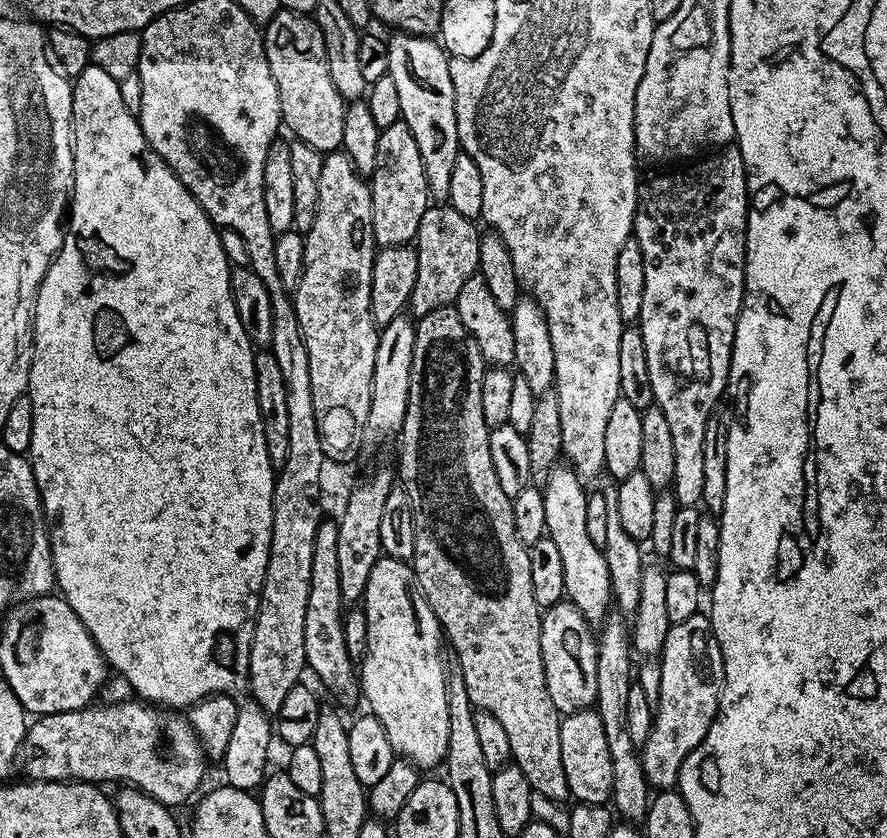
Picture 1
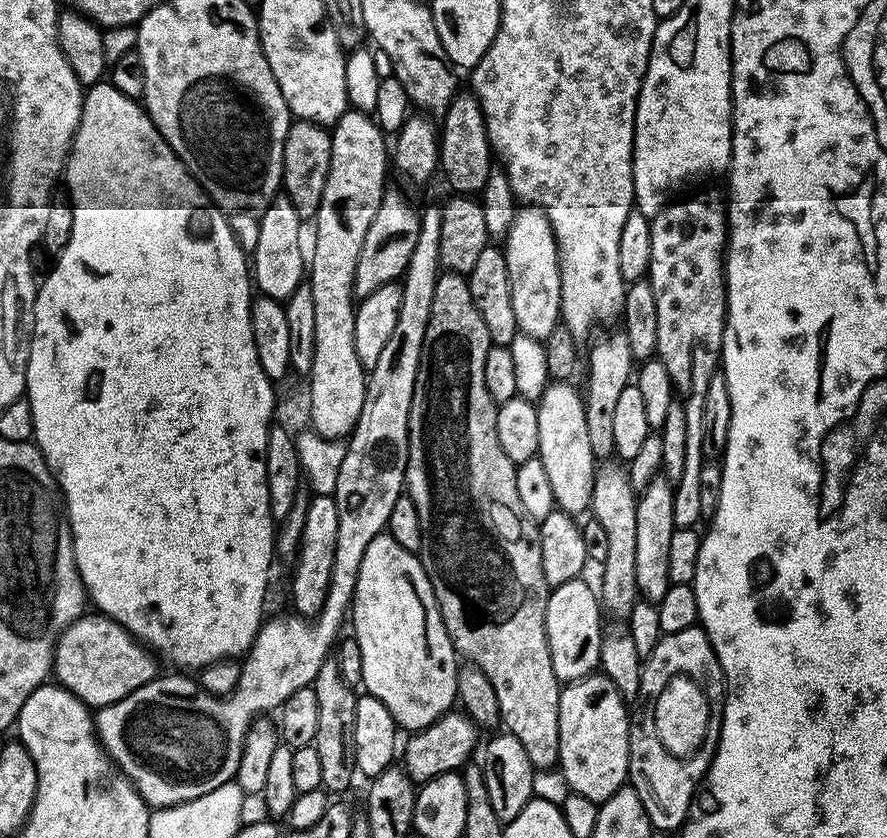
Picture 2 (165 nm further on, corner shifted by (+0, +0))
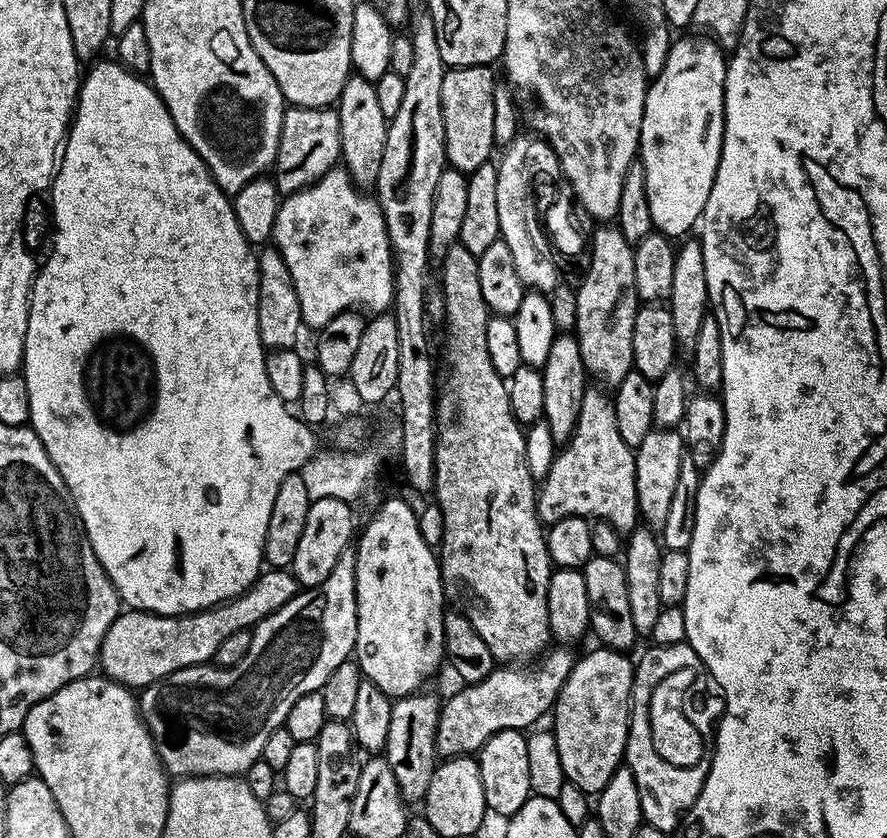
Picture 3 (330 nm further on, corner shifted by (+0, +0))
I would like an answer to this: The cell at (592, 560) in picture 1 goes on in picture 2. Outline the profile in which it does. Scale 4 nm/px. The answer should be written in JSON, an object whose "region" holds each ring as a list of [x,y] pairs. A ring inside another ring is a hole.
{"region":[[[552,382],[541,394],[538,414],[539,458],[546,466],[546,475],[554,490],[556,507],[569,514],[587,513],[592,501],[592,487],[596,481],[598,457],[590,450],[590,437],[586,430],[586,410],[581,389],[572,382]]]}

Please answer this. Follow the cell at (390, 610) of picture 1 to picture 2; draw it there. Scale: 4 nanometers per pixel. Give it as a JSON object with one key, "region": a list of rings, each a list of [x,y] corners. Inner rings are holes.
{"region":[[[386,530],[378,533],[374,542],[366,546],[366,554],[362,554],[358,582],[352,592],[350,628],[351,624],[356,631],[353,632],[354,639],[362,650],[363,691],[378,698],[378,702],[382,702],[382,706],[390,710],[401,729],[408,728],[409,733],[421,732],[447,712],[453,711],[457,703],[458,653],[440,617],[432,580],[420,563],[419,555],[406,550],[406,546],[398,546],[398,542],[394,542],[394,538]]]}

